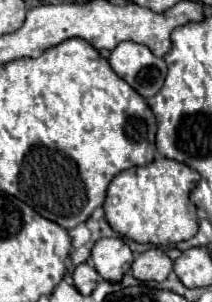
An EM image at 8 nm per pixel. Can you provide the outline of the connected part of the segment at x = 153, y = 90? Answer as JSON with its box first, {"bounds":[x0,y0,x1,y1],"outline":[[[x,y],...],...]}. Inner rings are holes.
{"bounds":[109,40,167,98],"outline":[[[131,40],[121,42],[115,50],[111,50],[109,64],[115,74],[123,78],[143,98],[155,96],[167,76],[165,60],[153,56],[147,46]]]}

